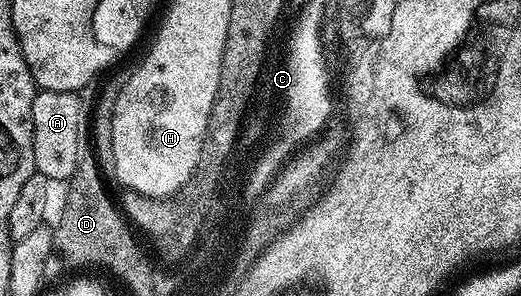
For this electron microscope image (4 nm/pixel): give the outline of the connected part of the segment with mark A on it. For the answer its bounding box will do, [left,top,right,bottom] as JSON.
[30,90,84,181]

